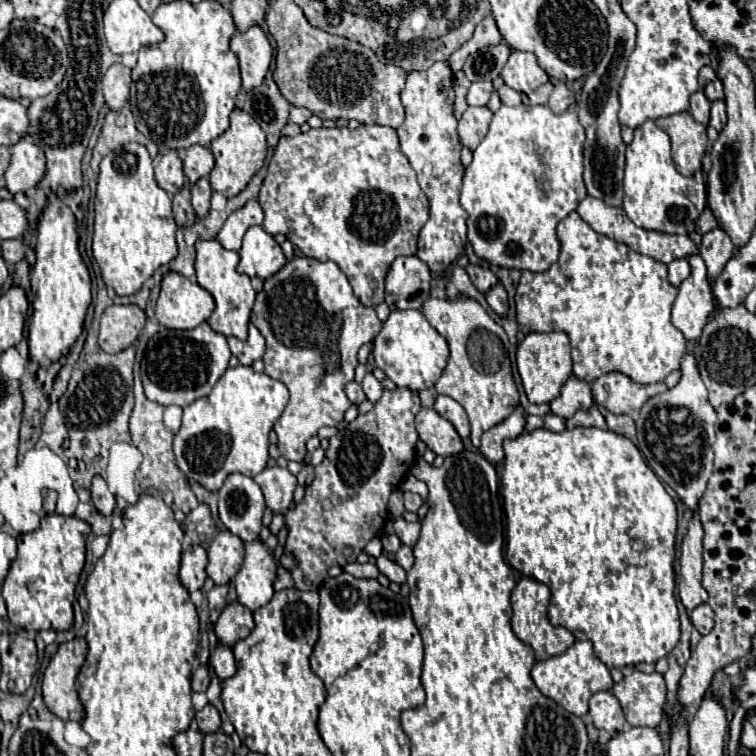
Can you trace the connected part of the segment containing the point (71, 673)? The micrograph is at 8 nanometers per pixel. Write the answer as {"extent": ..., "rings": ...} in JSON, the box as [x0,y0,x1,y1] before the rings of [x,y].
{"extent":[42,638,86,720],"rings":[[[74,638],[62,642],[50,658],[42,678],[42,694],[50,712],[62,720],[82,720],[82,704],[78,700],[76,676],[86,660],[86,640]]]}

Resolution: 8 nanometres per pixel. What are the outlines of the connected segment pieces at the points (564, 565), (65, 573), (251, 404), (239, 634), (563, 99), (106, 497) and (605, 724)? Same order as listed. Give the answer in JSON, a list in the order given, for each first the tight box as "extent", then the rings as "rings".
[{"extent":[502,428,680,668],"rings":[[[538,428],[534,432],[522,432],[518,438],[508,438],[504,444],[504,472],[502,472],[502,496],[506,512],[506,560],[522,576],[534,578],[550,588],[548,620],[554,626],[570,630],[578,640],[590,640],[594,644],[596,656],[608,668],[624,668],[638,662],[654,664],[656,660],[668,656],[680,640],[680,620],[675,598],[677,507],[672,496],[666,492],[662,482],[656,478],[652,468],[646,464],[638,448],[624,436],[600,428],[574,428],[564,432],[552,432]]]},{"extent":[2,514,90,630],"rings":[[[48,514],[40,528],[18,536],[18,554],[2,584],[8,618],[24,630],[70,630],[74,623],[75,589],[85,565],[90,524],[76,516]]]},{"extent":[174,366,288,492],"rings":[[[250,366],[228,368],[210,396],[184,406],[184,418],[174,436],[176,466],[188,480],[218,492],[224,480],[238,472],[254,478],[268,464],[268,434],[288,402],[288,390],[268,374],[258,374]]]},{"extent":[214,602,254,648],"rings":[[[234,602],[222,610],[222,614],[214,626],[214,632],[216,632],[220,644],[232,648],[236,642],[246,638],[252,628],[254,628],[252,612],[246,610],[246,606]]]},{"extent":[548,82,574,114],"rings":[[[556,82],[556,84],[554,84],[554,90],[552,90],[552,94],[550,94],[550,100],[548,100],[548,108],[550,108],[552,112],[560,114],[560,112],[564,112],[572,102],[574,102],[574,94],[566,88],[566,84]]]},{"extent":[92,476,116,516],"rings":[[[96,476],[92,482],[92,502],[102,516],[110,516],[116,508],[116,498],[114,494],[110,494],[106,480],[102,476]]]},{"extent":[590,690,626,734],"rings":[[[610,690],[608,692],[596,692],[590,698],[590,714],[592,714],[594,726],[598,730],[606,730],[608,734],[624,730],[626,718],[624,718],[622,706]]]}]

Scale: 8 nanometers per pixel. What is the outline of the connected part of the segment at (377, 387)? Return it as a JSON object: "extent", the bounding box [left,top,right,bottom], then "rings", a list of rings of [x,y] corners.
{"extent":[362,372,384,402],"rings":[[[368,372],[368,374],[366,374],[366,378],[364,378],[364,382],[362,382],[362,388],[364,388],[366,398],[368,398],[370,402],[378,402],[378,398],[382,398],[384,388],[382,388],[380,380],[378,380],[372,372]]]}

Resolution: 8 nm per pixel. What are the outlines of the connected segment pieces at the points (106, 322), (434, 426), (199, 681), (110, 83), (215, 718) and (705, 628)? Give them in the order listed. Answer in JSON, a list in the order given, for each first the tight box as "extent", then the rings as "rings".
[{"extent":[100,306,146,354],"rings":[[[110,306],[100,320],[100,348],[108,354],[128,348],[144,330],[146,314],[138,306]]]},{"extent":[416,408,462,456],"rings":[[[422,408],[416,414],[416,430],[420,440],[440,456],[452,456],[462,450],[462,440],[454,426],[432,408]]]},{"extent":[192,666,210,692],"rings":[[[200,666],[198,670],[194,670],[192,674],[192,690],[194,692],[204,692],[210,684],[210,674],[208,674],[208,668],[206,666]]]},{"extent":[102,64,130,110],"rings":[[[114,64],[108,68],[108,72],[102,78],[104,84],[104,98],[110,110],[122,110],[122,106],[128,100],[128,88],[130,88],[130,68],[122,64]]]},{"extent":[196,704,220,734],"rings":[[[206,704],[200,712],[196,712],[196,724],[198,730],[208,734],[208,732],[216,732],[220,728],[220,714],[218,710],[214,710],[214,706]]]},{"extent":[690,602,714,634],"rings":[[[704,602],[702,606],[696,606],[692,612],[690,612],[690,620],[694,624],[694,628],[700,632],[700,634],[708,634],[714,626],[714,612],[712,608]]]}]

